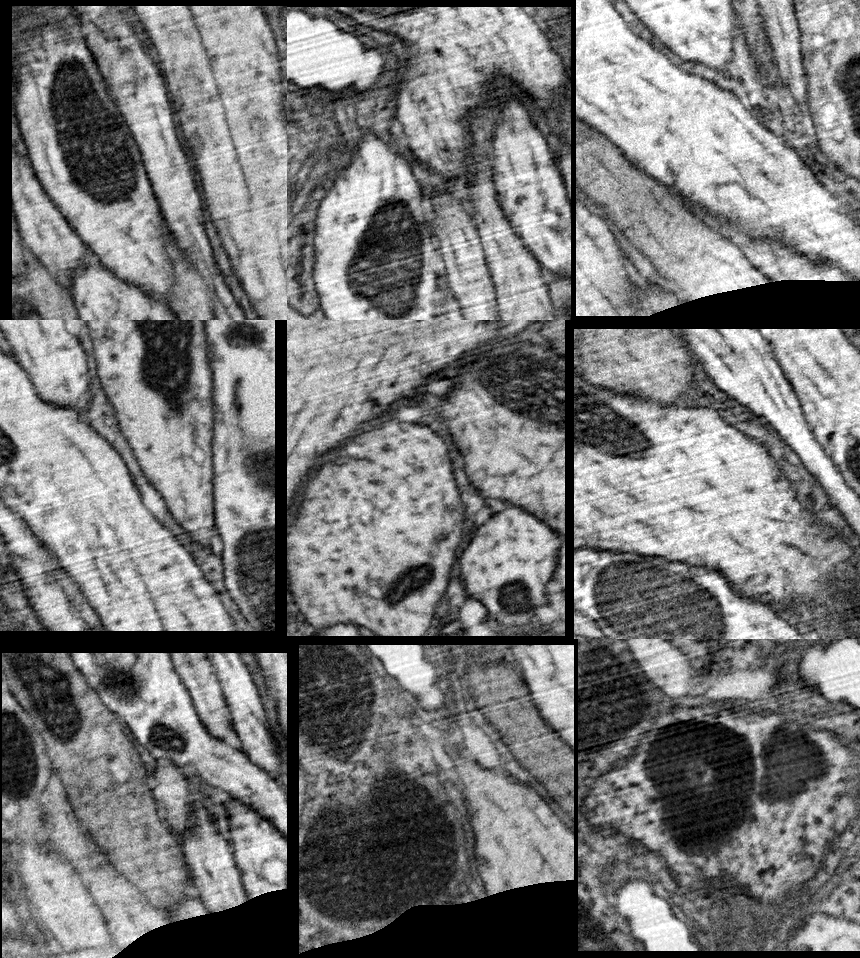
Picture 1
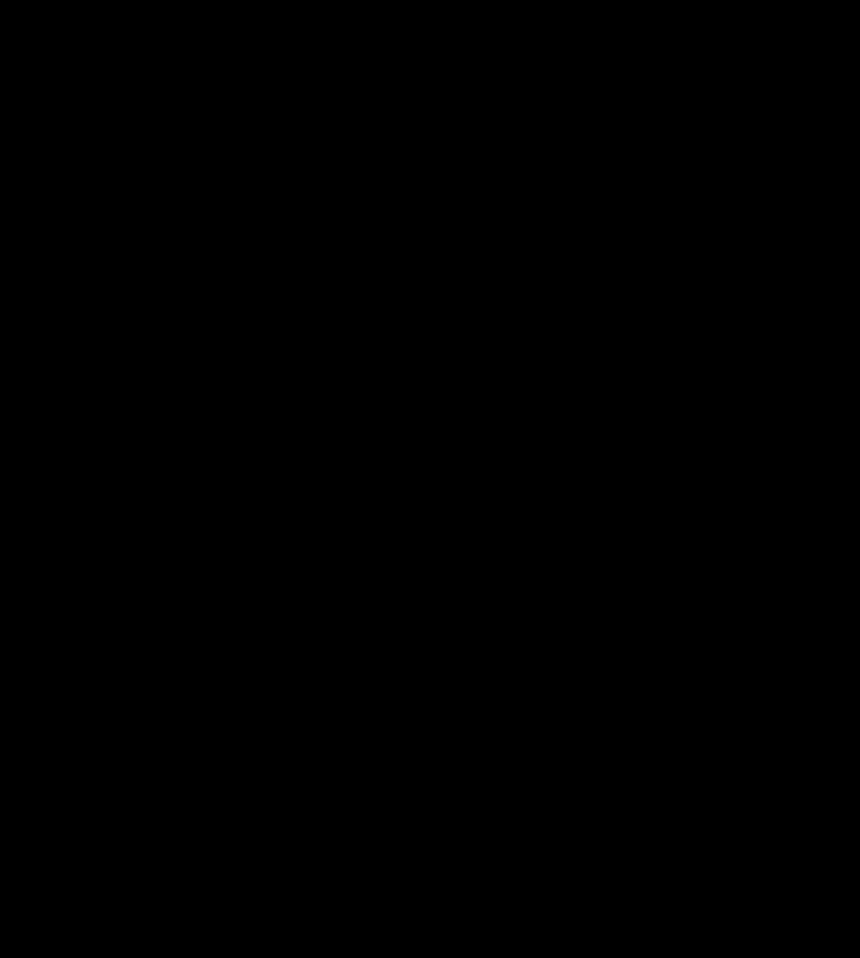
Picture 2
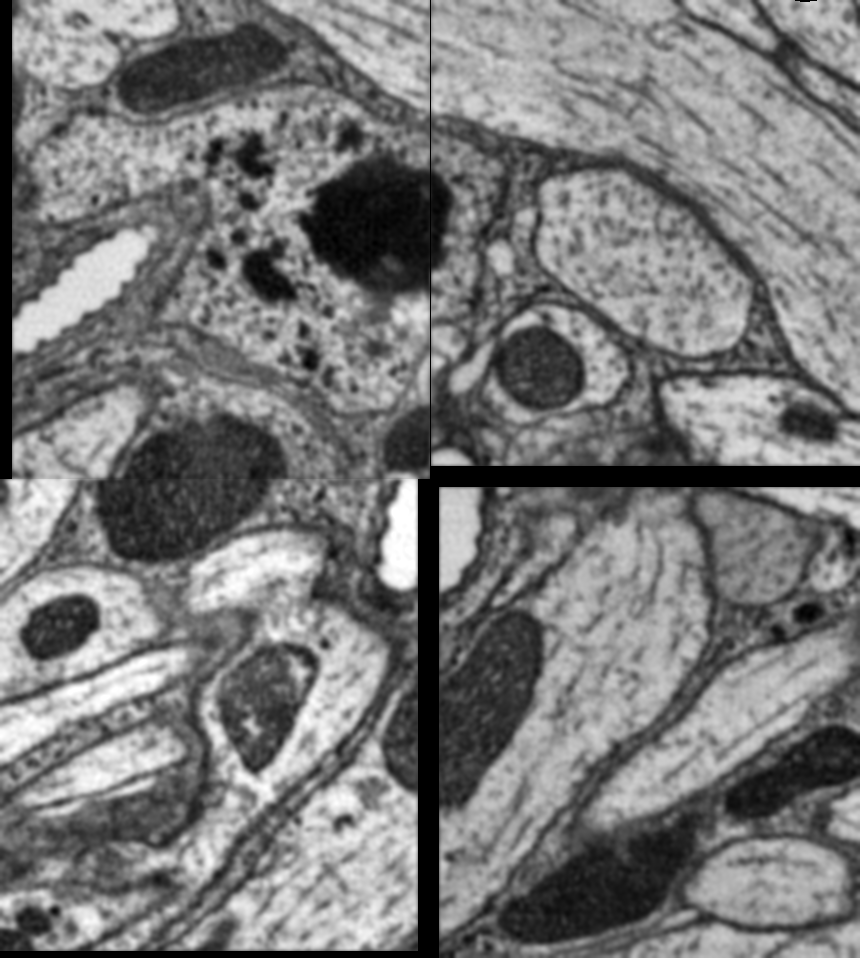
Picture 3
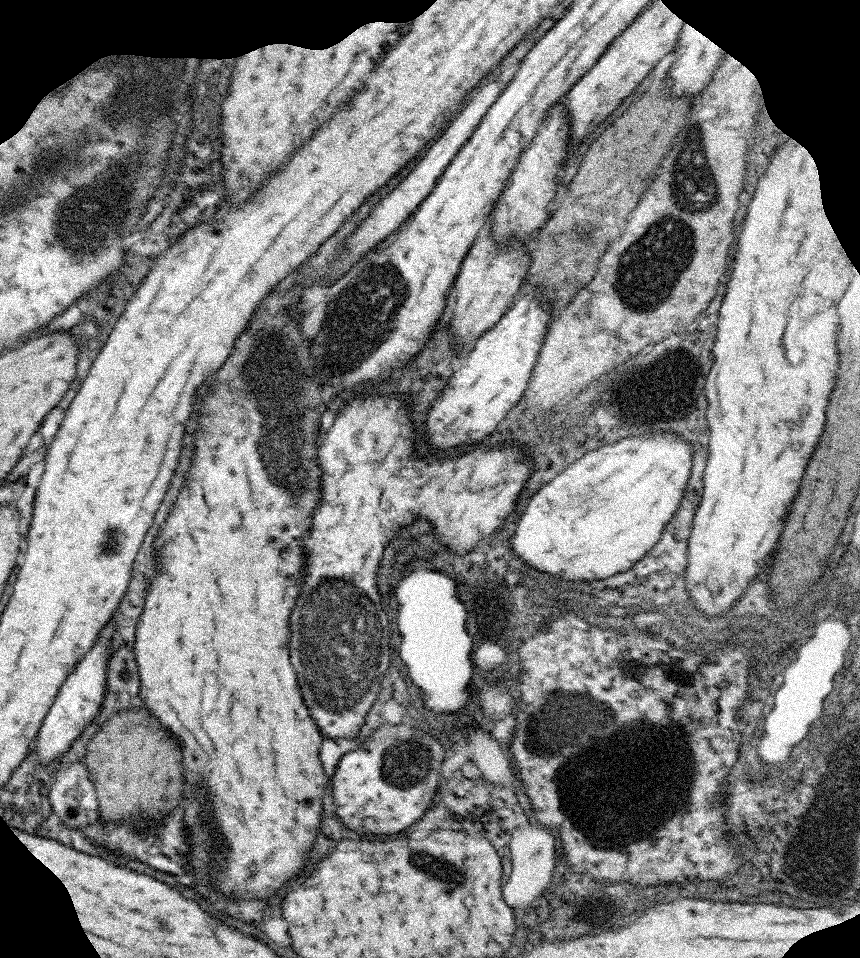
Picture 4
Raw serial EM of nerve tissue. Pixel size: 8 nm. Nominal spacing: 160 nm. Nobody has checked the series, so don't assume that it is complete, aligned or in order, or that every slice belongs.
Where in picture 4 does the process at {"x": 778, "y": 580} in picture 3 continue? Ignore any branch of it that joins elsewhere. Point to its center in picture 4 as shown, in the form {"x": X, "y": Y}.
{"x": 135, "y": 766}

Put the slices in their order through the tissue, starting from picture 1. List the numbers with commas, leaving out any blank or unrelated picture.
1, 4, 3

